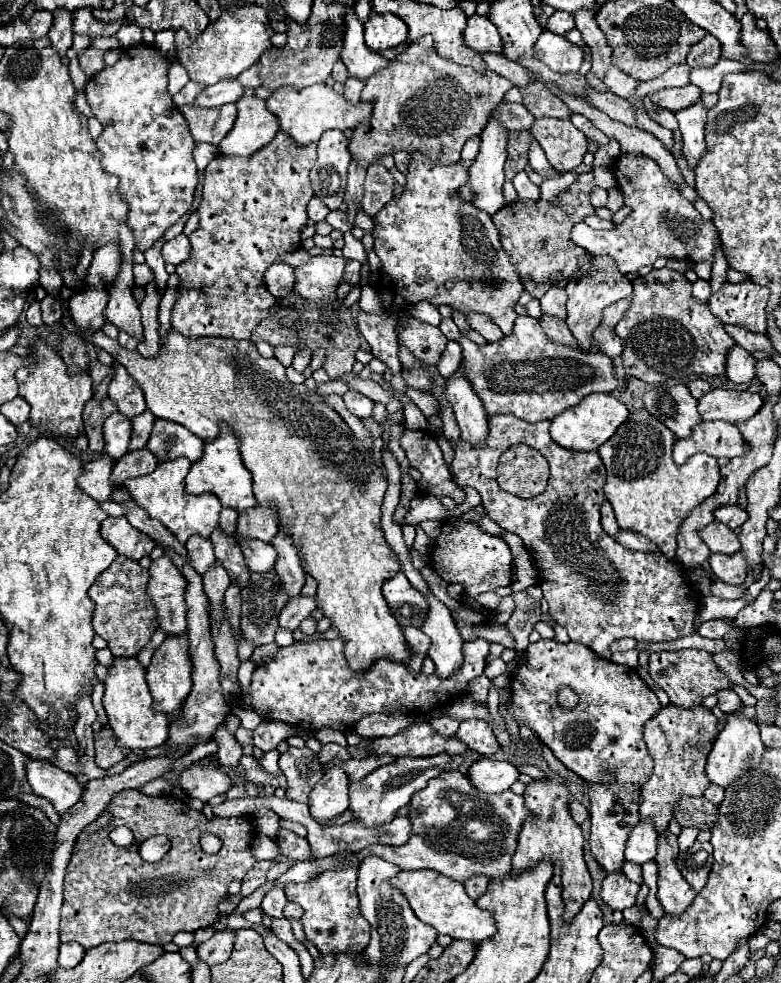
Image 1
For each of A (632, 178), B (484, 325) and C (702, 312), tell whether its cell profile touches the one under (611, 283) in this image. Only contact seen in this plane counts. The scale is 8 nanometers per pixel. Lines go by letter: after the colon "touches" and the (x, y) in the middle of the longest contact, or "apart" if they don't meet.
A: touches (612, 258)
B: apart
C: touches (632, 289)

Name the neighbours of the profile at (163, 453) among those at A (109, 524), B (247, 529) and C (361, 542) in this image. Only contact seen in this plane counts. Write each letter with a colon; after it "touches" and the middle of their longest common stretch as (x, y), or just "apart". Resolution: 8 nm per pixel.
A: apart
B: apart
C: touches (184, 426)

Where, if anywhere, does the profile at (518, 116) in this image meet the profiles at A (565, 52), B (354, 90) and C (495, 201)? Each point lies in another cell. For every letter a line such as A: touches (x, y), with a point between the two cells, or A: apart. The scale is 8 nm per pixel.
A: apart
B: apart
C: touches (501, 122)

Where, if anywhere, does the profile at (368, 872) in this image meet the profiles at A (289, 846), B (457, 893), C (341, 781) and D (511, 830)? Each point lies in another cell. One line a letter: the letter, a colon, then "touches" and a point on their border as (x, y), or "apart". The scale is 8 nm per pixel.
A: apart
B: touches (410, 905)
C: apart
D: touches (383, 859)

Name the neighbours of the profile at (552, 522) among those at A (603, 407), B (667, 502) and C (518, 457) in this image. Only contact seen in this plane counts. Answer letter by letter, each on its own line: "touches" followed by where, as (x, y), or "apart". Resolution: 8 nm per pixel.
A: touches (566, 447)
B: touches (666, 556)
C: touches (512, 493)

